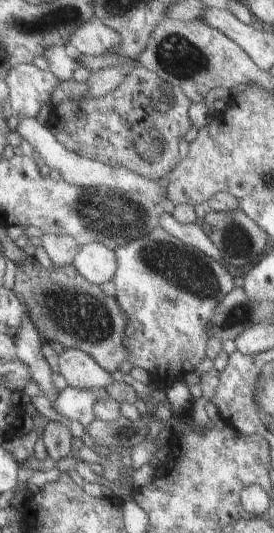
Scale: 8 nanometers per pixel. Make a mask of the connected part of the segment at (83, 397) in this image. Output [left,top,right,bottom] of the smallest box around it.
[53,386,100,427]

